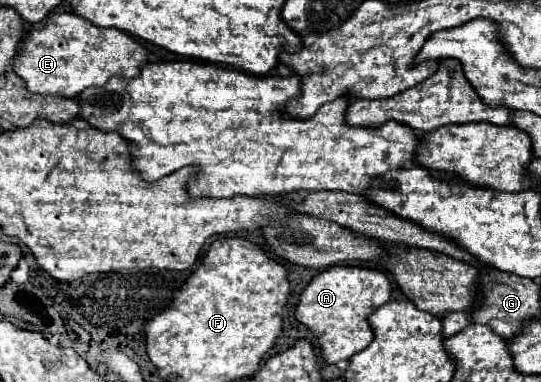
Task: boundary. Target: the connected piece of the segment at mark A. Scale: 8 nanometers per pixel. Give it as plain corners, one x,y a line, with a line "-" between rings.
330,266
318,276
314,276
312,282
302,292
300,302
296,306
296,320
306,324
318,336
318,344
324,360
336,364
338,360
352,358
356,352
364,350
372,342
374,332
372,326
368,324
368,316
376,312
380,306
384,306
390,298
392,298
392,282
384,270
364,268
364,266

